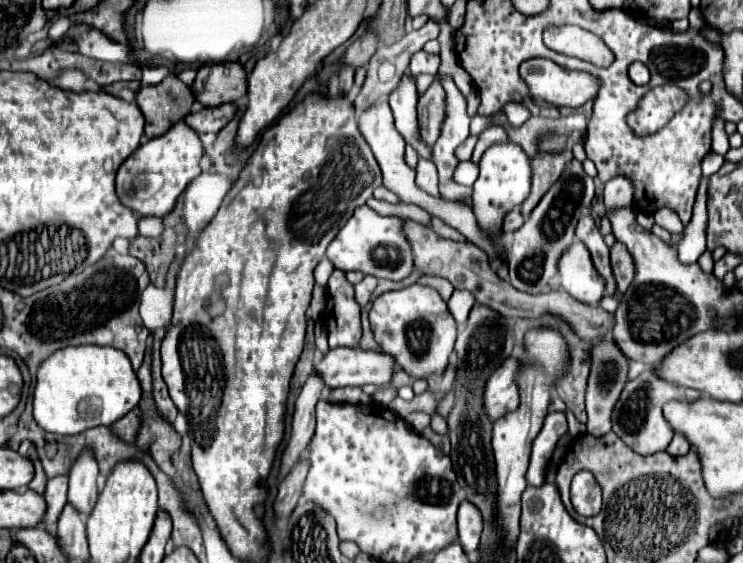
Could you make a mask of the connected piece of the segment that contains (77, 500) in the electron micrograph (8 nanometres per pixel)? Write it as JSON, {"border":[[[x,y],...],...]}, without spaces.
{"border":[[[82,455],[82,459],[74,461],[74,467],[68,475],[68,503],[82,515],[90,515],[96,505],[96,479],[98,479],[98,465],[90,455]]]}

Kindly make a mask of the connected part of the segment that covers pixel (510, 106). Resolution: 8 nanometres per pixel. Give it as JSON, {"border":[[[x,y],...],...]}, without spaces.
{"border":[[[508,102],[504,105],[504,113],[512,125],[522,125],[530,118],[530,111],[522,103]]]}

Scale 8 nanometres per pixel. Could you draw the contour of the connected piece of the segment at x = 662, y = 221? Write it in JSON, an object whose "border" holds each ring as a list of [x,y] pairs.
{"border":[[[668,207],[658,209],[658,211],[654,213],[654,219],[656,219],[656,223],[658,223],[660,227],[664,227],[664,229],[670,231],[670,233],[680,233],[680,231],[682,231],[682,225],[678,225],[678,223],[680,223],[678,215],[676,215],[672,209],[668,209]]]}

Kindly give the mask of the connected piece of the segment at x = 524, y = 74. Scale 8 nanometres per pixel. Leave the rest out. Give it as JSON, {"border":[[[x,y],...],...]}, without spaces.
{"border":[[[528,59],[520,65],[520,77],[530,89],[532,99],[546,101],[556,107],[582,107],[588,99],[594,99],[598,91],[598,81],[590,79],[590,75],[582,75],[580,71],[568,71],[556,65],[550,59]]]}

